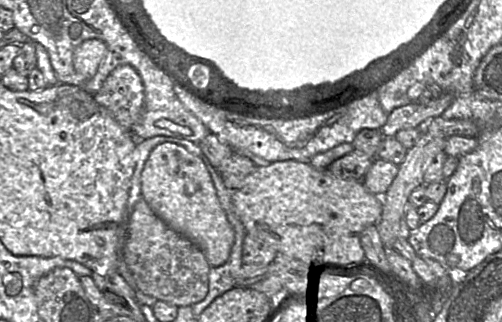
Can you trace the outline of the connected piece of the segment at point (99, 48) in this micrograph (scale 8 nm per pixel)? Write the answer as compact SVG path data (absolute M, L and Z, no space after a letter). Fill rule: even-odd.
M89 39L82 42L73 52L73 65L76 73L86 81L92 79L106 52L107 47L102 40Z

